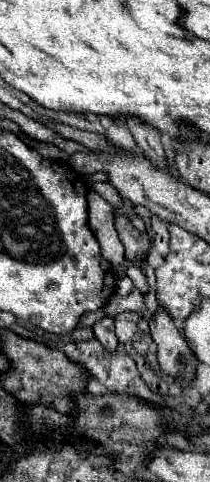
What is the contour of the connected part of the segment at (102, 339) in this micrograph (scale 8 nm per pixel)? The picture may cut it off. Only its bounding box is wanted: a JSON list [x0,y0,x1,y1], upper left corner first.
[93,317,117,353]

